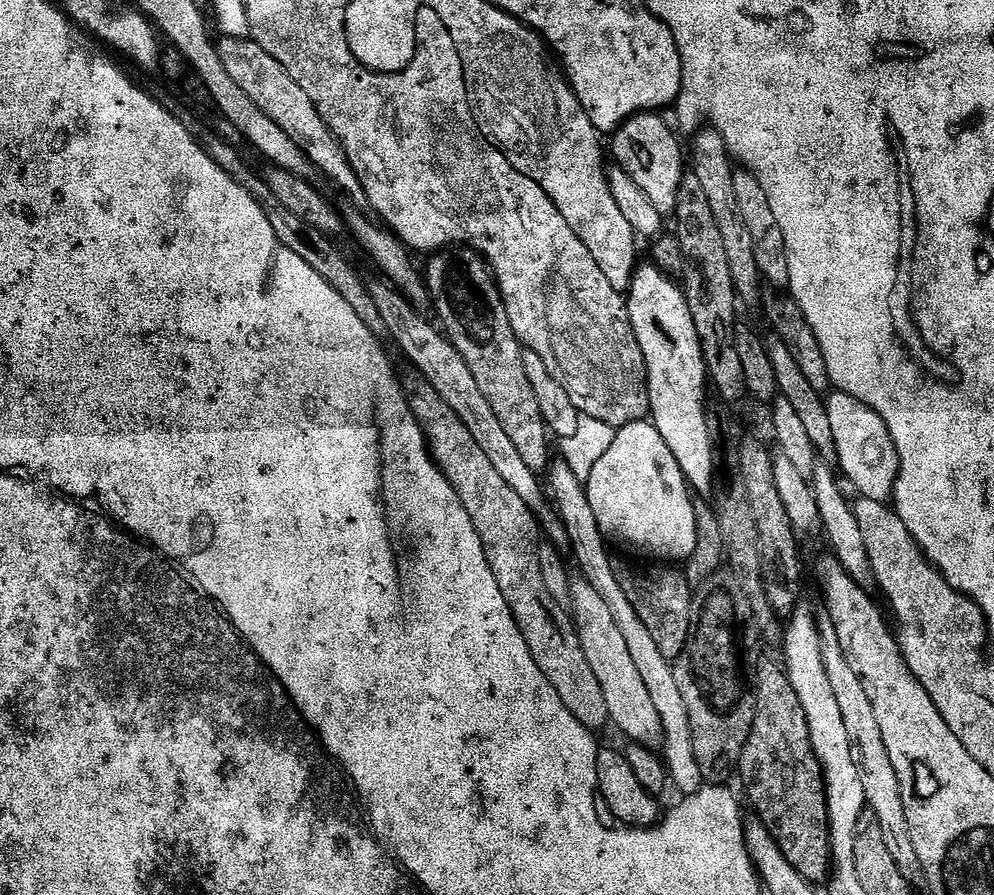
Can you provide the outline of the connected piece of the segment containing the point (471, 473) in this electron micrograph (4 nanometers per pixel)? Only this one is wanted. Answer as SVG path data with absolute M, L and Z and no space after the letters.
M411 375L403 377L402 380L404 396L408 399L408 409L414 414L416 425L424 435L428 453L432 456L436 467L448 479L450 486L454 486L462 506L466 506L466 514L470 514L470 522L474 522L474 530L482 542L490 570L494 570L498 590L502 590L502 598L506 598L512 616L522 630L522 634L526 638L526 646L530 646L530 654L534 658L534 662L538 662L538 670L542 670L546 682L550 682L550 686L554 686L554 694L558 694L562 706L566 706L566 710L570 710L570 714L582 726L586 726L590 730L609 727L606 697L602 694L602 686L598 686L598 678L595 676L594 670L590 670L590 662L586 662L586 654L582 650L582 642L576 633L576 625L573 624L571 615L561 605L556 604L554 598L547 593L546 585L542 580L537 552L538 521L536 515L526 506L526 502L522 502L522 498L518 498L518 494L514 494L514 490L510 490L510 485L498 475L498 470L494 470L490 458L486 458L486 454L479 449L478 442L474 442L474 438L470 438L470 430L466 430L466 426L462 426L462 420L458 418L458 414L454 414L454 410L450 410L450 406L446 406L446 402L442 402L442 398L438 398L438 390L434 390L434 386L430 386L430 382L426 382L423 376Z

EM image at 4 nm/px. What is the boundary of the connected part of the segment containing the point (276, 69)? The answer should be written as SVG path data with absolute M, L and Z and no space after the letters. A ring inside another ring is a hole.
M224 38L219 41L218 49L226 74L230 74L230 78L234 78L234 83L242 89L242 94L246 94L246 98L250 98L250 102L254 102L254 106L258 106L258 110L262 110L262 114L266 114L274 122L274 126L278 126L278 130L282 130L286 138L290 138L290 142L294 142L294 146L308 159L309 165L315 171L317 168L334 187L341 188L354 203L367 205L368 199L359 176L350 166L344 148L336 141L336 136L326 126L310 98L306 98L306 90L302 90L302 86L298 86L298 82L294 82L294 78L286 74L282 65L274 62L274 58L270 58L270 54L266 54L266 50L262 50L262 46L258 46L251 38Z

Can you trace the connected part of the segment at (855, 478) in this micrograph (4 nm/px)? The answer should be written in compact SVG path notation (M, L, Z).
M839 390L827 393L824 409L826 418L830 420L830 431L834 434L835 463L840 464L845 478L860 491L863 499L888 504L896 489L900 459L880 415L858 402L858 398Z

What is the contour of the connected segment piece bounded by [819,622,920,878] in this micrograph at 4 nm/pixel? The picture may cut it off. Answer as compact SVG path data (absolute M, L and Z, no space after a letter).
M821 623L819 630L822 666L850 738L850 754L854 758L854 766L858 766L858 778L862 778L867 811L878 818L878 826L882 826L882 835L886 837L886 847L890 849L890 854L894 854L894 862L898 862L901 872L909 878L915 877L914 874L920 872L918 854L914 854L914 844L910 842L908 823L902 810L902 796L898 790L898 776L894 774L890 754L886 754L886 742L882 742L882 730L878 730L878 721L874 718L874 706L870 706L870 698L866 698L862 682L858 682L858 674L850 670L850 662L846 662L846 654L842 654L842 646L838 646L832 625Z

